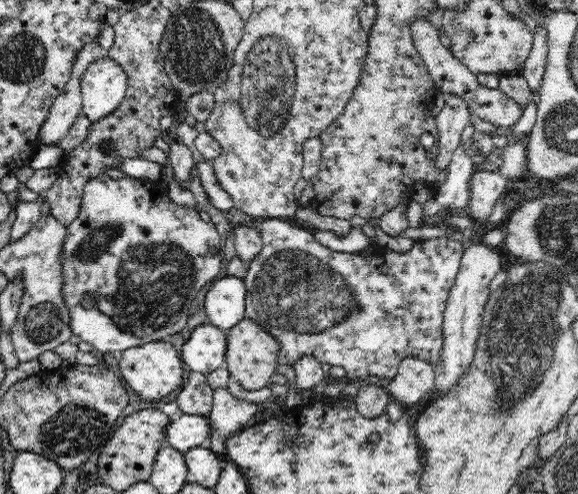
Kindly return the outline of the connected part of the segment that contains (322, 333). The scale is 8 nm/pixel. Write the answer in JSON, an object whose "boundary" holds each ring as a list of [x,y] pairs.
{"boundary":[[[272,218],[265,221],[259,227],[259,232],[264,242],[264,247],[261,253],[253,261],[250,261],[250,267],[244,280],[248,290],[245,299],[245,317],[253,319],[253,321],[265,328],[267,332],[273,334],[278,341],[282,342],[279,364],[288,363],[293,365],[299,357],[313,355],[321,363],[330,363],[332,366],[342,365],[345,367],[347,371],[346,380],[353,382],[369,376],[376,376],[379,379],[385,377],[392,379],[398,371],[398,365],[405,357],[421,357],[423,360],[427,360],[429,364],[433,364],[433,367],[441,359],[441,347],[443,347],[442,323],[446,301],[456,281],[461,258],[464,256],[464,247],[459,241],[447,236],[423,241],[417,243],[409,253],[405,254],[394,253],[393,251],[386,251],[377,247],[373,256],[365,258],[356,254],[329,250],[321,246],[315,240],[313,234],[307,233],[305,229],[297,226],[293,227],[288,223],[287,219]]]}

